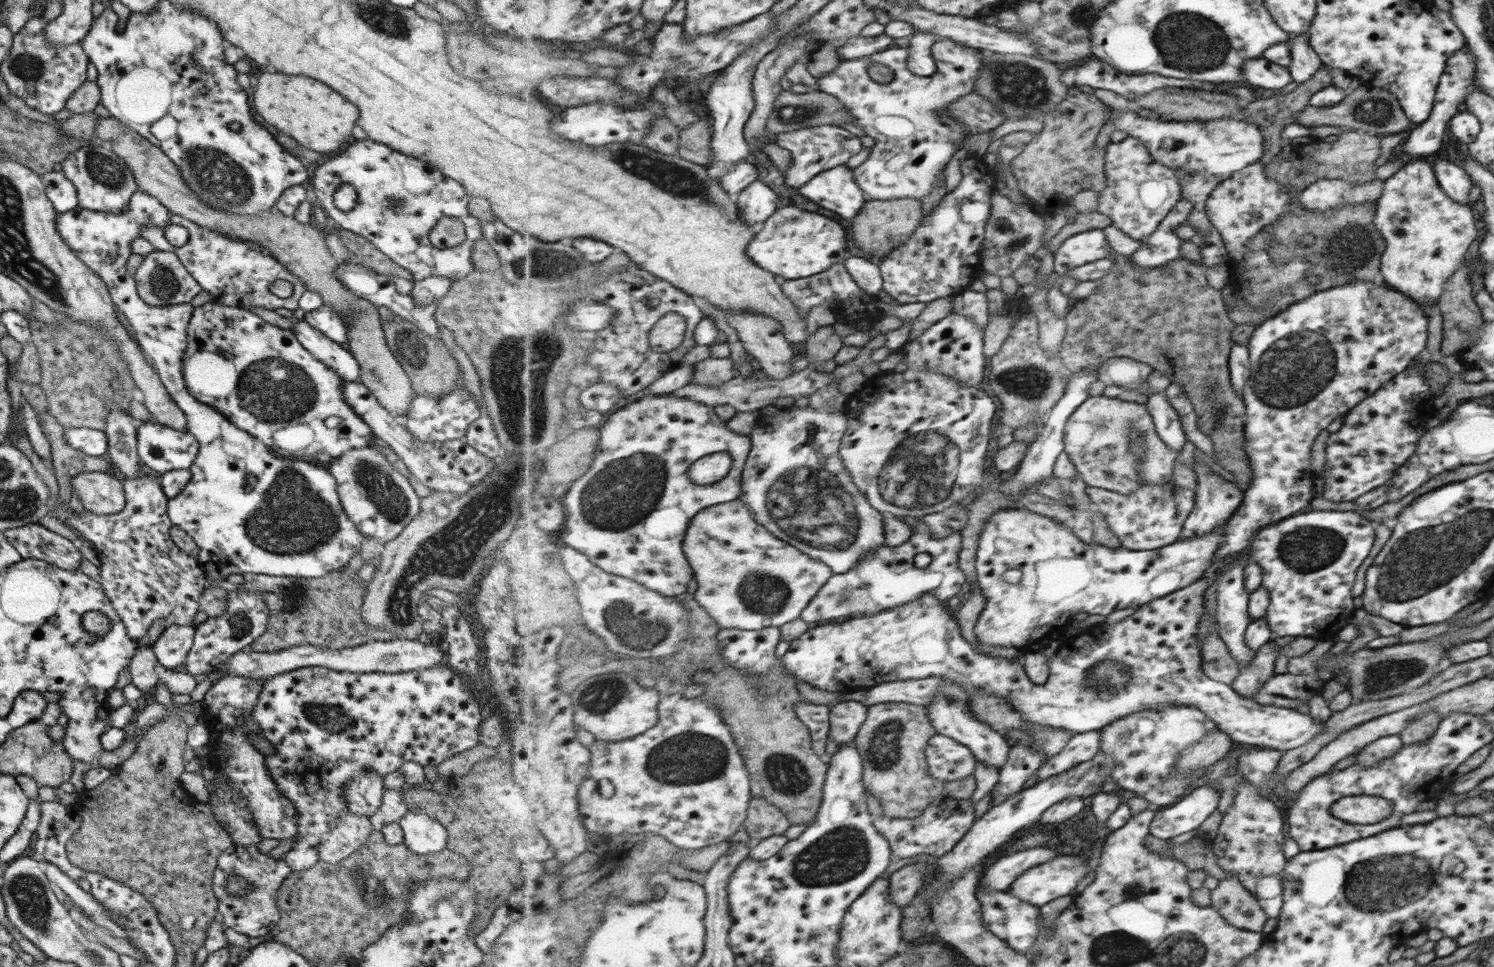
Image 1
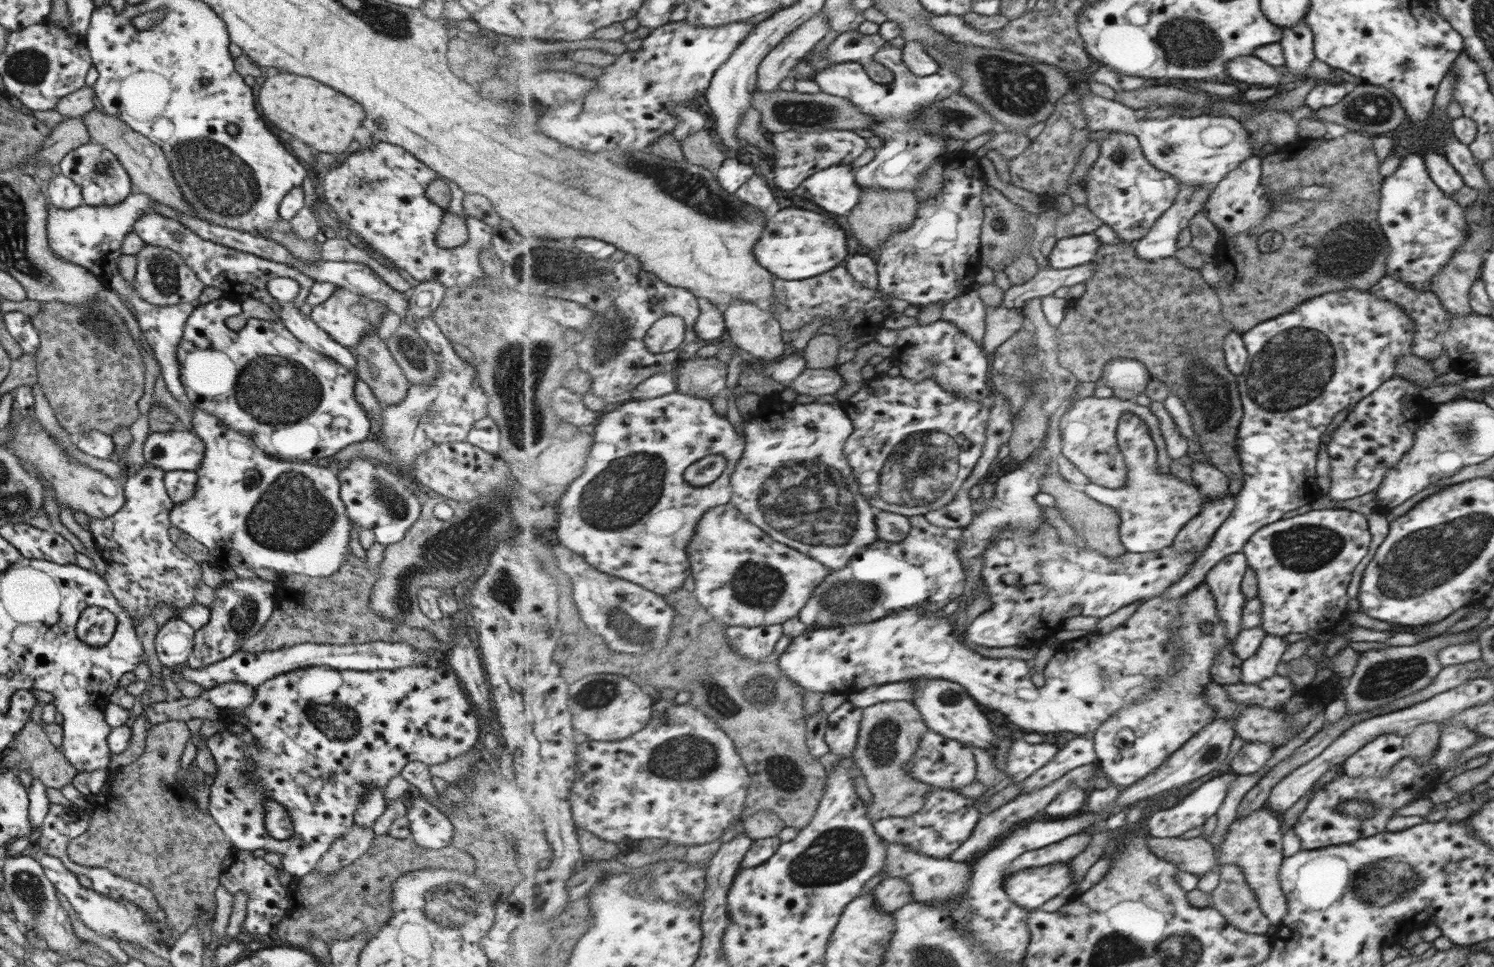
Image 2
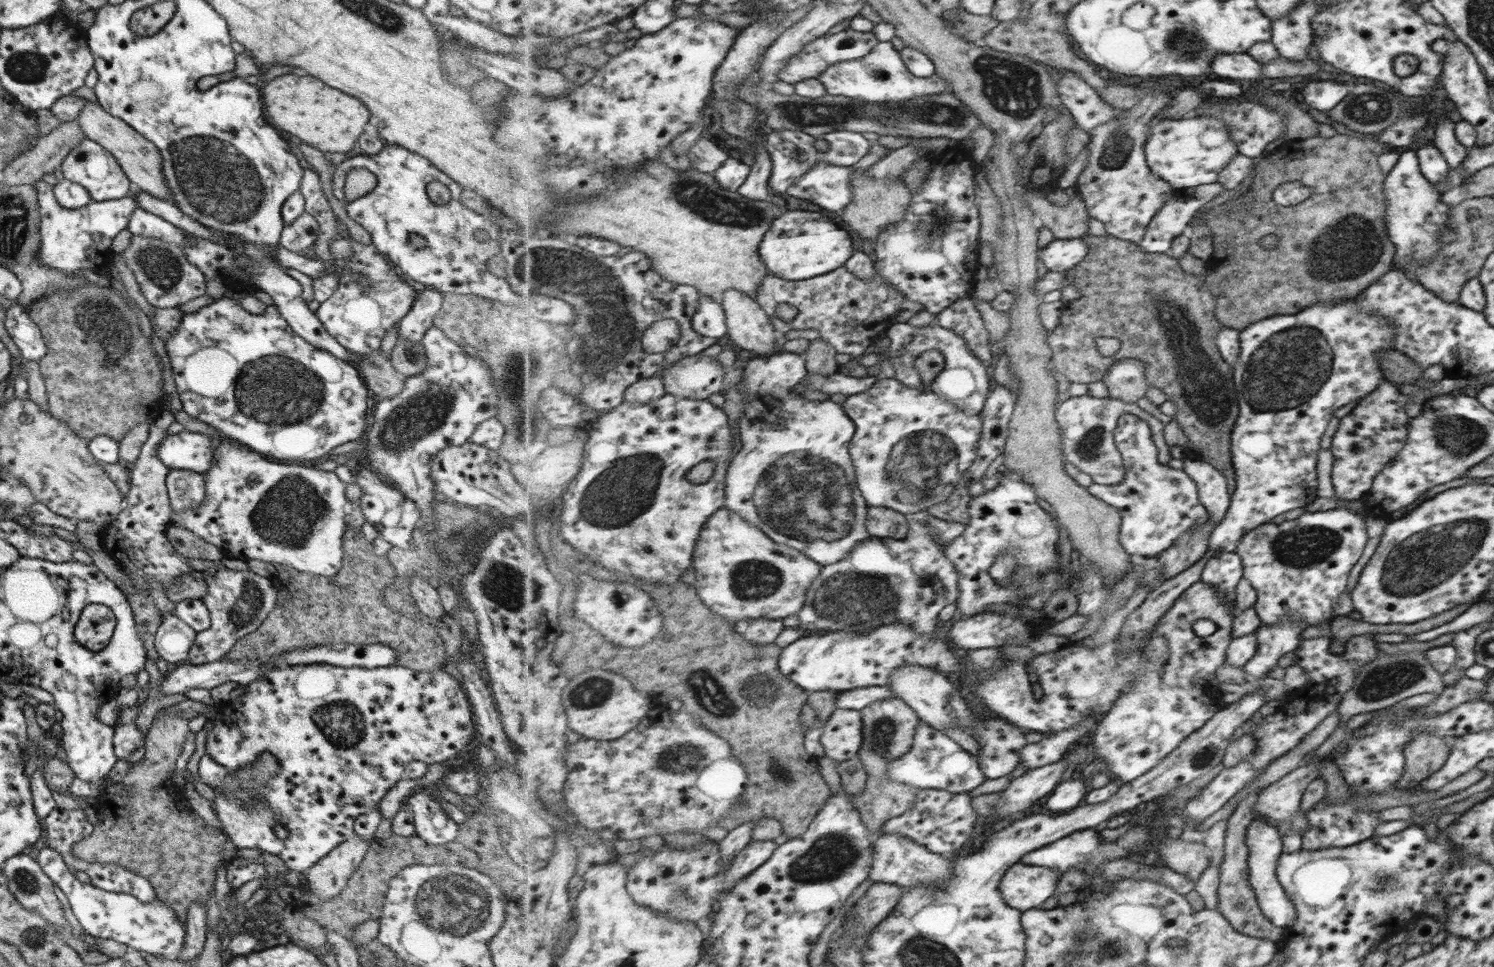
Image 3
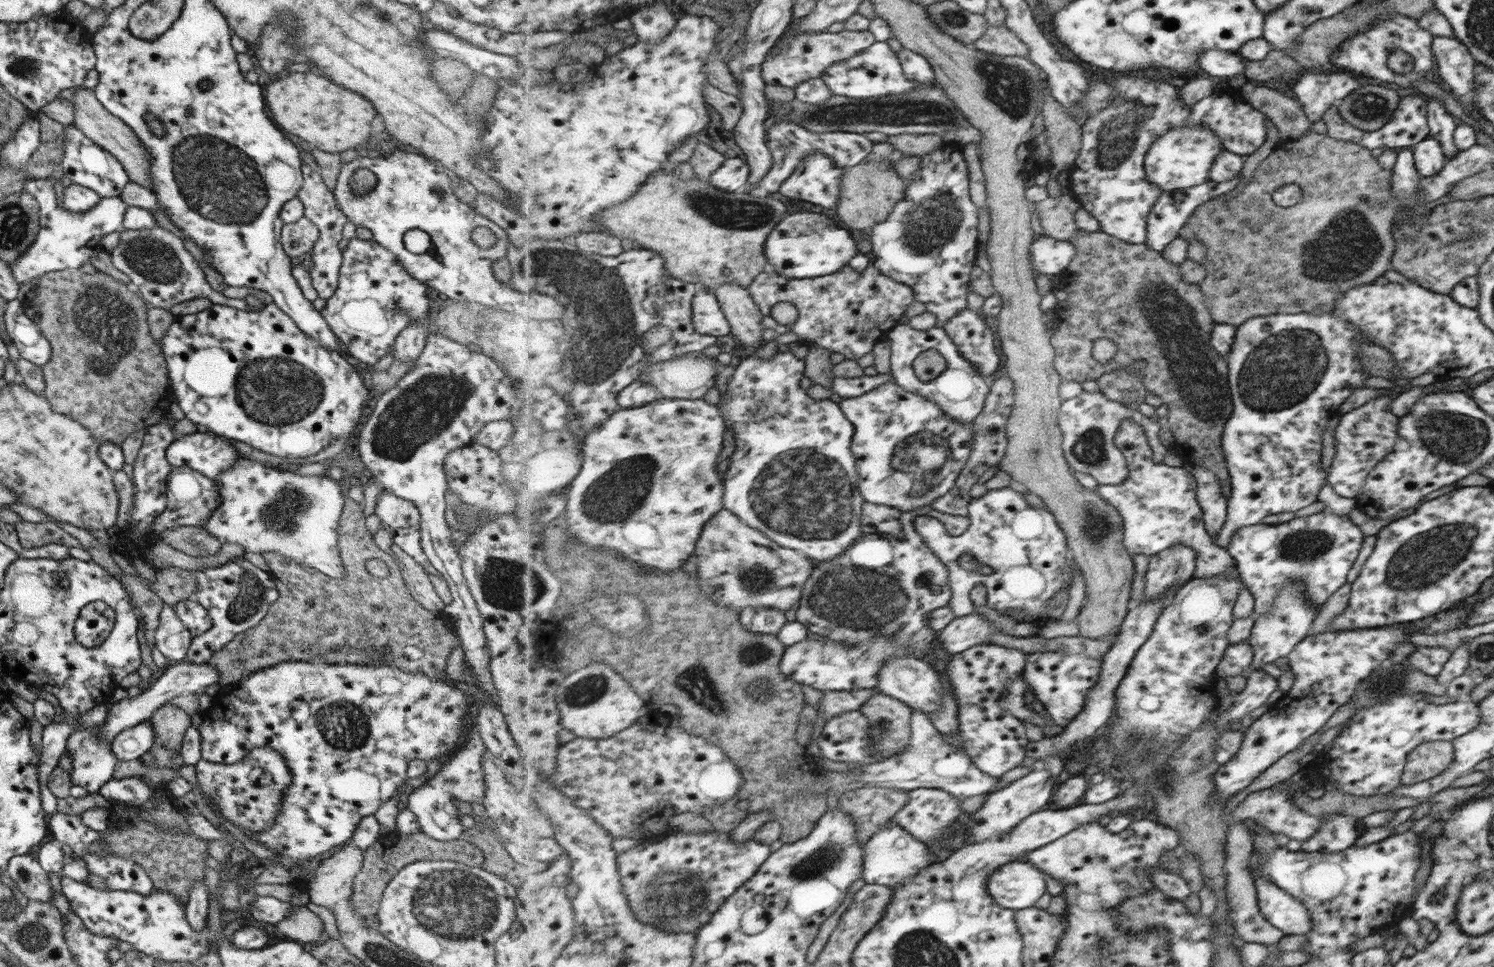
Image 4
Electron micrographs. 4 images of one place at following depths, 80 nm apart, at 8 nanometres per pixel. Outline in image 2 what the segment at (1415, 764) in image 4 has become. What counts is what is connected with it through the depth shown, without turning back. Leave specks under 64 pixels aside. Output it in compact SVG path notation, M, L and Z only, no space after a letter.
M1425 722L1414 726L1409 733L1402 735L1403 755L1414 758L1414 762L1421 764L1428 762L1434 756L1434 750L1438 748L1440 729L1436 722Z

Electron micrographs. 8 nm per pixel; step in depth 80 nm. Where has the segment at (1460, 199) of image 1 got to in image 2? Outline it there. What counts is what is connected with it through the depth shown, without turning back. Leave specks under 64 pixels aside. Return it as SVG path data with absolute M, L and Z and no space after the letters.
M1429 150L1424 152L1422 159L1431 181L1447 196L1465 186L1461 177L1452 169L1443 155Z

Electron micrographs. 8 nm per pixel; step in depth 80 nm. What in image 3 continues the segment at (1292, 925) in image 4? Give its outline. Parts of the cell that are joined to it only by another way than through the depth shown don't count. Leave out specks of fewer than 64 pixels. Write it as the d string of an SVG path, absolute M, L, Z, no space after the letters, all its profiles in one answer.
M1254 817L1248 824L1245 833L1245 844L1248 848L1247 855L1247 882L1251 885L1256 903L1262 915L1270 922L1271 925L1279 927L1281 930L1293 925L1297 916L1294 903L1287 898L1282 890L1282 885L1278 883L1277 868L1278 858L1281 852L1281 840L1279 834L1275 832L1273 826L1261 822L1258 817Z

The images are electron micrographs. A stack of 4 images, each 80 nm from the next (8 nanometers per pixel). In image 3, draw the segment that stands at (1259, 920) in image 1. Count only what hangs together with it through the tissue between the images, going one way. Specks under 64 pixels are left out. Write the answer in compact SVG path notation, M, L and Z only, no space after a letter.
M1257 788L1251 791L1235 807L1235 810L1226 820L1224 830L1223 856L1220 862L1218 888L1216 889L1217 906L1216 910L1221 912L1227 919L1231 927L1235 931L1241 932L1243 935L1249 935L1251 938L1266 938L1271 942L1280 940L1282 930L1270 922L1262 915L1259 906L1251 889L1251 885L1247 882L1247 855L1248 848L1245 844L1245 833L1248 824L1255 817L1252 812L1252 804L1255 802L1257 793L1261 789Z

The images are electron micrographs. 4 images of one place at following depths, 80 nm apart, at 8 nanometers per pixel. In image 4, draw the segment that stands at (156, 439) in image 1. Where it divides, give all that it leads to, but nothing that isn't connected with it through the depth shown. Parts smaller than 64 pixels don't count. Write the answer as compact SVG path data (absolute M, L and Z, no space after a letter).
M203 429L186 436L175 436L165 449L164 458L172 468L187 468L213 480L242 457L227 439Z

